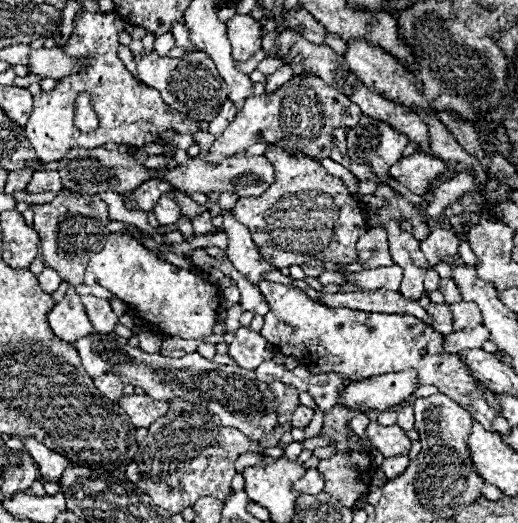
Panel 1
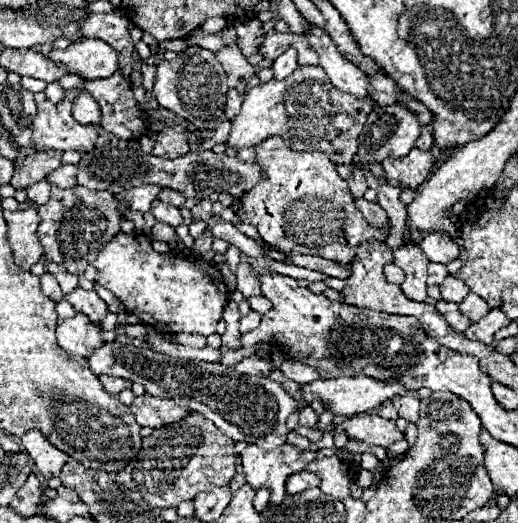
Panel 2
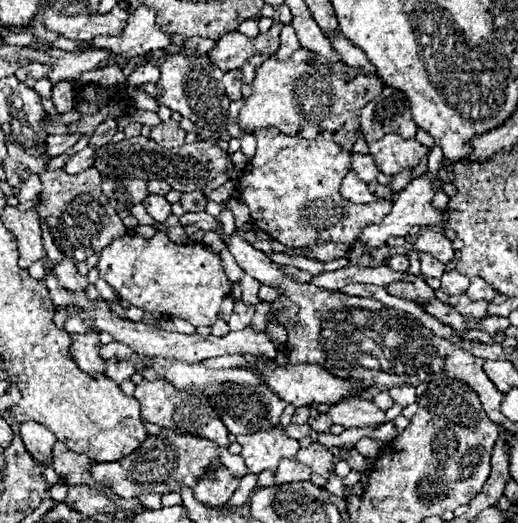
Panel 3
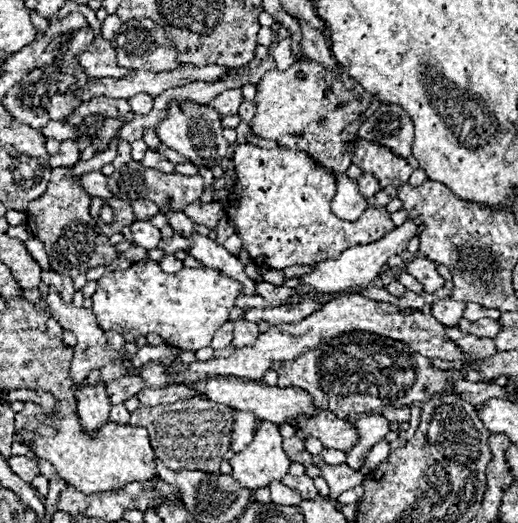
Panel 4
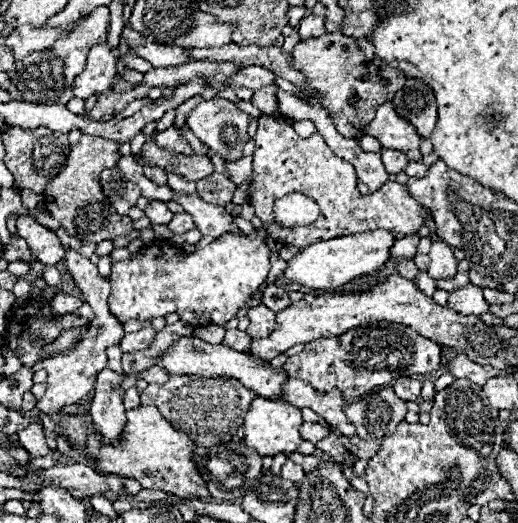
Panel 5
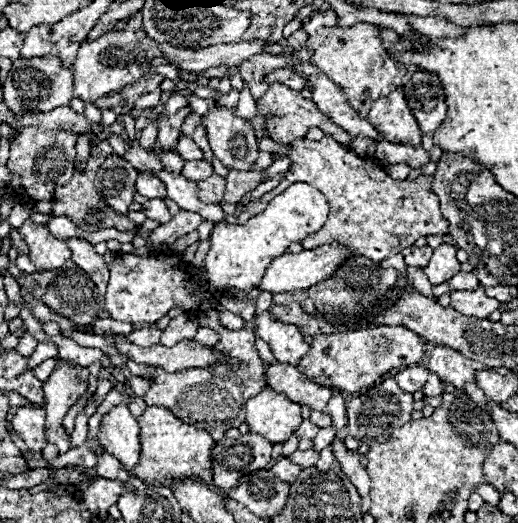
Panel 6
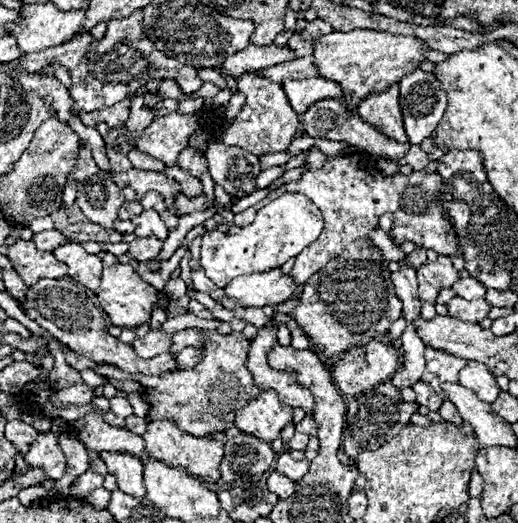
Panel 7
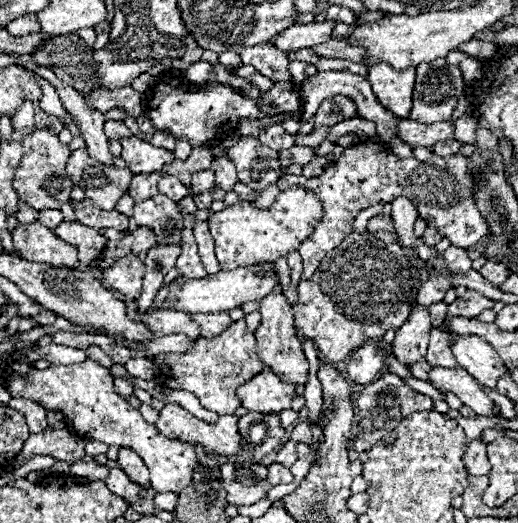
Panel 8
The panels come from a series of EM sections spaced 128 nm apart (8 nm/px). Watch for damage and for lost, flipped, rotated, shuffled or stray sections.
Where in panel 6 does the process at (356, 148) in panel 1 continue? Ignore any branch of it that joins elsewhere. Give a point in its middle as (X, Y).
(424, 92)

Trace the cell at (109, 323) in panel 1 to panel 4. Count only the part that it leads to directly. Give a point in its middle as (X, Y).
(63, 284)

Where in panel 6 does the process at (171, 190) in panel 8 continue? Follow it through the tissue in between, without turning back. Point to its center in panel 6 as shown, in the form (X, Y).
(150, 186)

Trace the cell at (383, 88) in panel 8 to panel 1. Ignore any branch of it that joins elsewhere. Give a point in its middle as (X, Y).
(418, 171)

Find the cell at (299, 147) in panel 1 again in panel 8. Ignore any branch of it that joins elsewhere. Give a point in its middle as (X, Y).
(404, 41)

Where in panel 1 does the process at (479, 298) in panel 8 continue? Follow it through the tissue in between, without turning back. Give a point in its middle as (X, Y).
(450, 289)

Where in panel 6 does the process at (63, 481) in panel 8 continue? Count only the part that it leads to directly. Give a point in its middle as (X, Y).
(33, 518)

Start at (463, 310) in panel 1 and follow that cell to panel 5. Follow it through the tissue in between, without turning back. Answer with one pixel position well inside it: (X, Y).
(492, 296)

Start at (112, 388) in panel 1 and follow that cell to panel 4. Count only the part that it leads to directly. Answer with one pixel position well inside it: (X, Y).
(129, 387)

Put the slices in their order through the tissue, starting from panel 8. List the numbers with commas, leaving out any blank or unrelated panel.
8, 7, 6, 5, 4, 3, 2, 1

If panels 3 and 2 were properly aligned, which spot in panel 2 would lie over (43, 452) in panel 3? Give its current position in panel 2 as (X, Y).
(46, 458)

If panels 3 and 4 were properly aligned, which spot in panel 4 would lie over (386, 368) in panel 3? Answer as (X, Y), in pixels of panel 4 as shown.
(378, 393)

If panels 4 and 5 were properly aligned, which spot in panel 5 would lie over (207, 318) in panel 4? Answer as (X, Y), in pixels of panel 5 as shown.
(220, 298)

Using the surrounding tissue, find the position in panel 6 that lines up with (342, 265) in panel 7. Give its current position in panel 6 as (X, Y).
(350, 254)

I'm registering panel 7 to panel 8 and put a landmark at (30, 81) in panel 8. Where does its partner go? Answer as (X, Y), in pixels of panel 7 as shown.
(19, 97)

